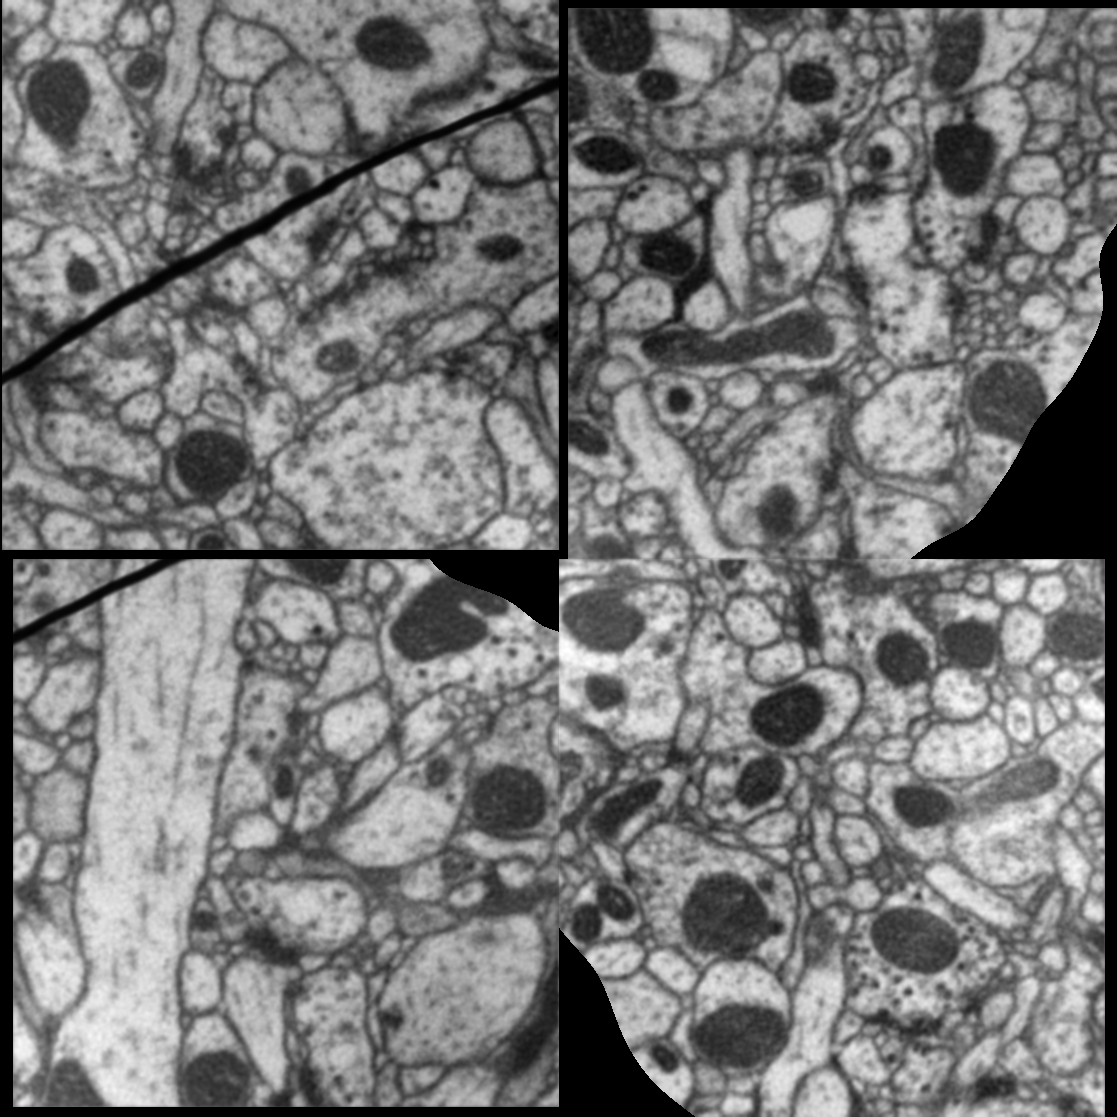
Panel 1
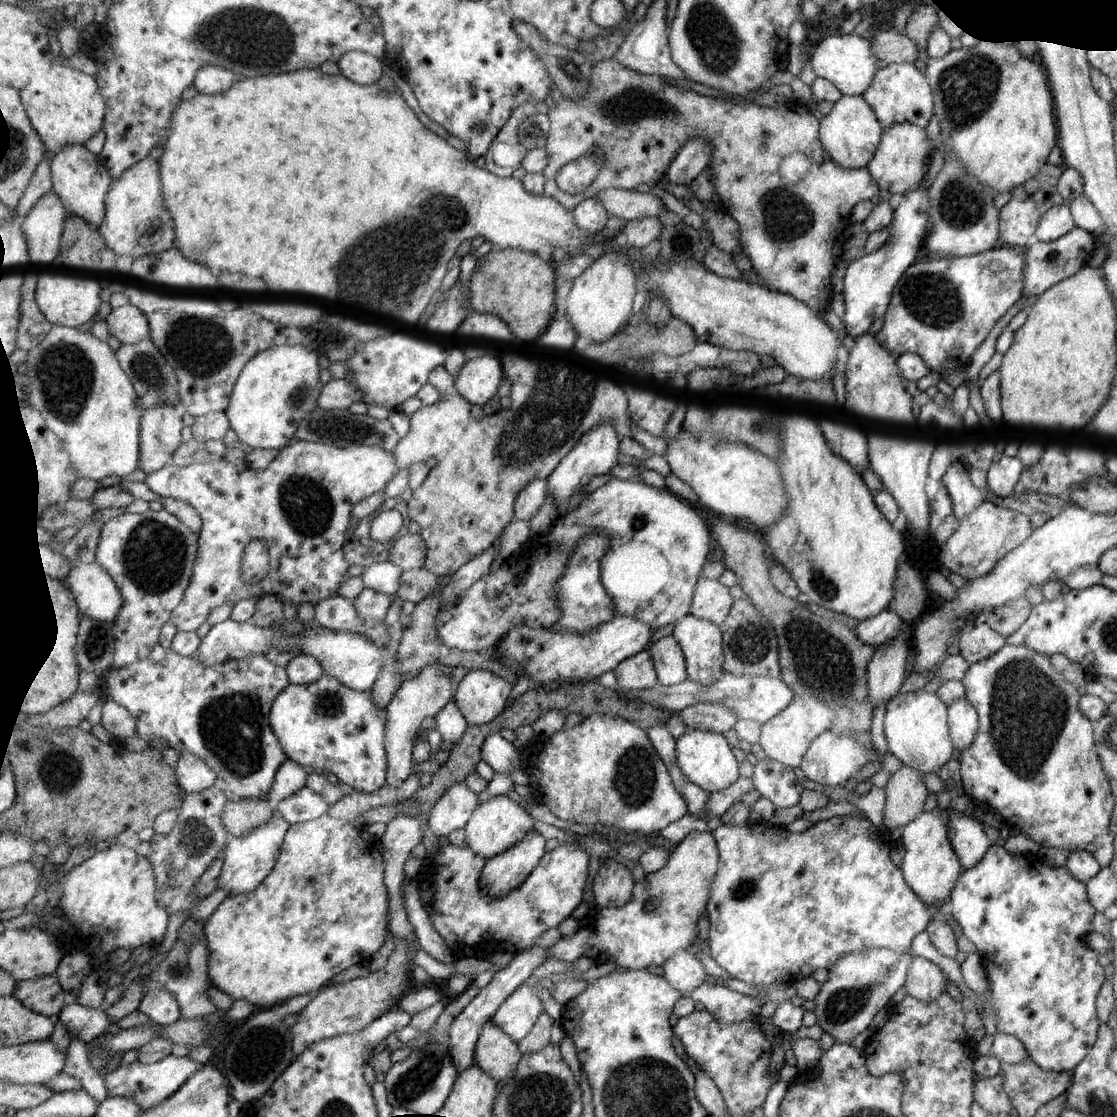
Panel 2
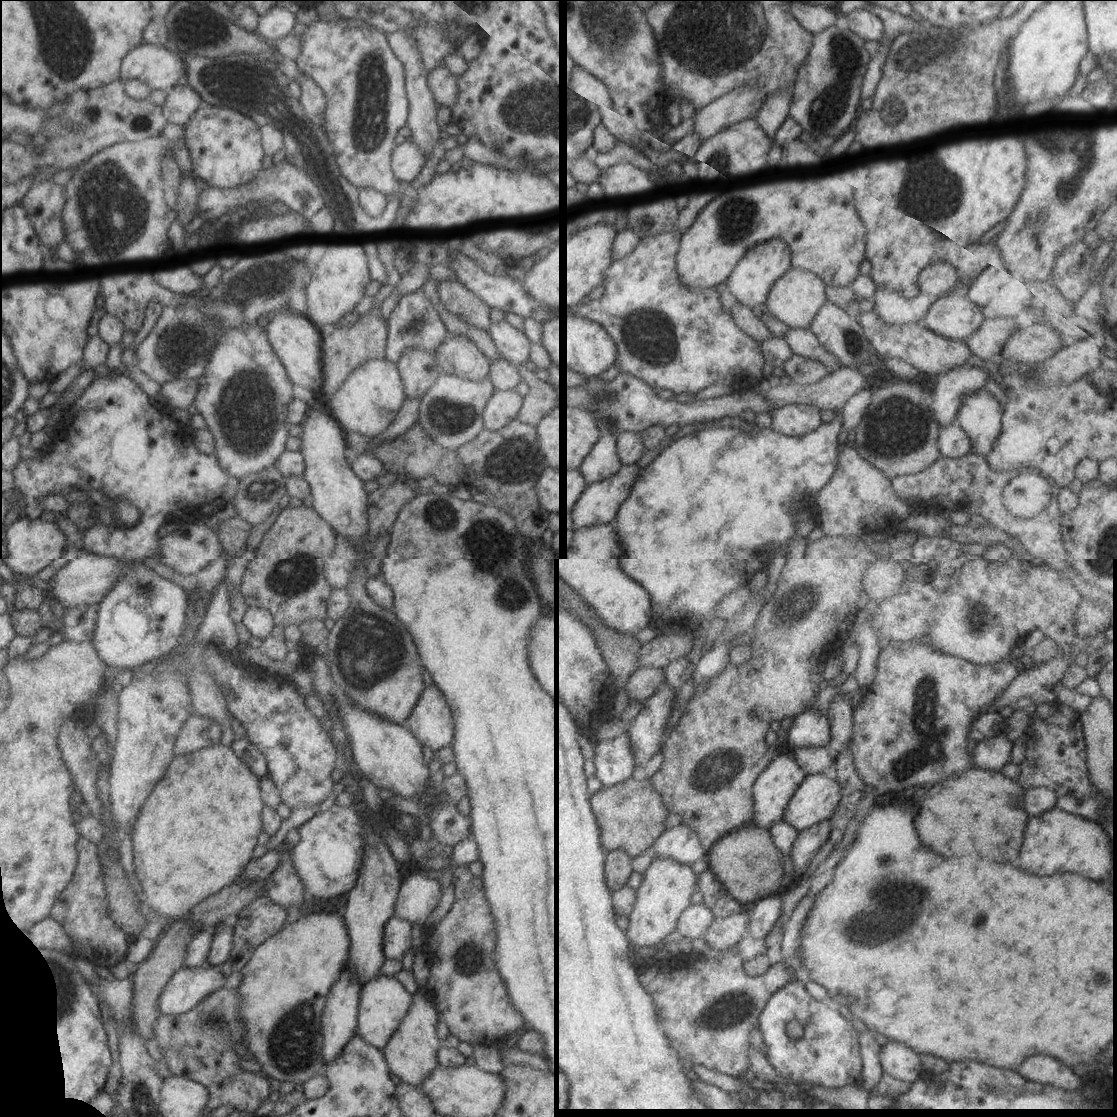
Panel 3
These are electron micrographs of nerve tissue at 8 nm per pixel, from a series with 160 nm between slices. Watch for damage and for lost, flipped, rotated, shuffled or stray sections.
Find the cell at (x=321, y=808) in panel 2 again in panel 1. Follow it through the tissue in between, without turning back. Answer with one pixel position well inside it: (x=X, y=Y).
(x=143, y=542)

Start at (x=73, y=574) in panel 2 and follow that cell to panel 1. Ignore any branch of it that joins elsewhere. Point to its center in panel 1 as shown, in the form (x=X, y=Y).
(x=15, y=238)

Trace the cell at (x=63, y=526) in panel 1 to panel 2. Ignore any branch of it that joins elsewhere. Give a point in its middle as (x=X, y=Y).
(x=249, y=860)

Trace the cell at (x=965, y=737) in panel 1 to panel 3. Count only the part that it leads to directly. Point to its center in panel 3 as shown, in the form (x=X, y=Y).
(x=580, y=265)

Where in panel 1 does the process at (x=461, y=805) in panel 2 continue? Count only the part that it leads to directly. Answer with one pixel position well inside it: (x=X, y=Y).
(x=735, y=565)

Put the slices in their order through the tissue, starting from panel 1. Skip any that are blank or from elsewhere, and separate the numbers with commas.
1, 3, 2

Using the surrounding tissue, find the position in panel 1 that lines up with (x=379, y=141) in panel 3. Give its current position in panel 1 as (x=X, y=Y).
(x=1064, y=972)

